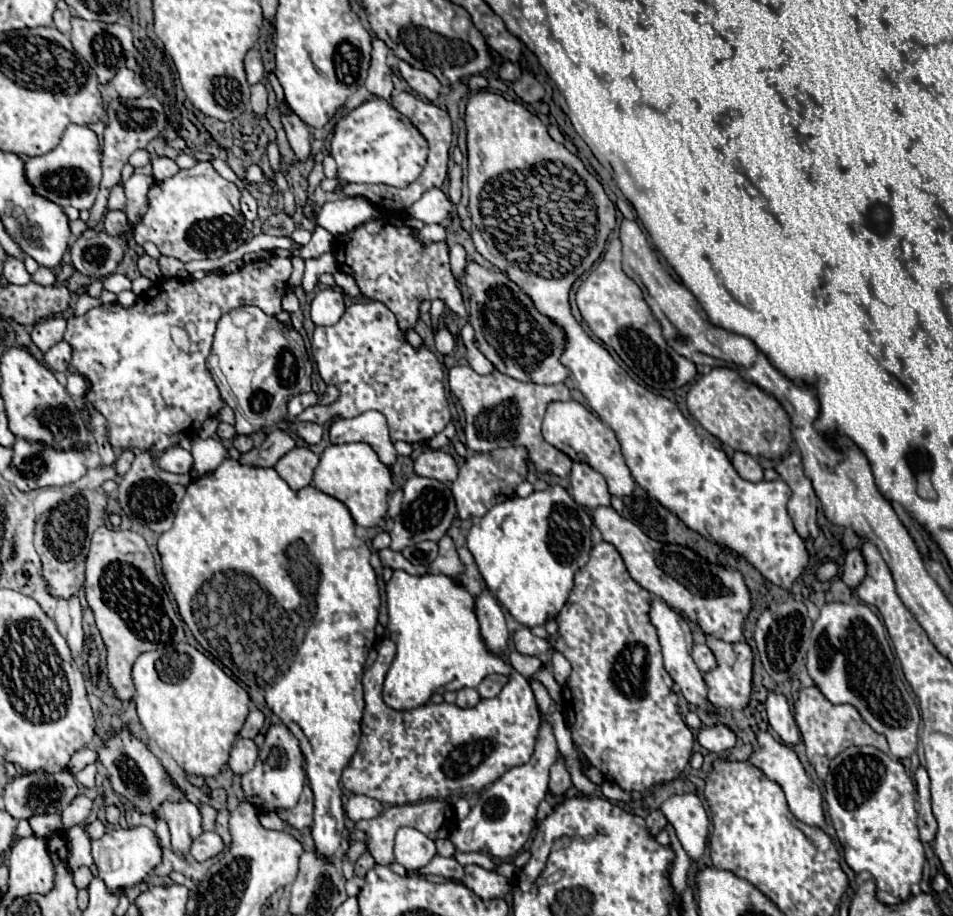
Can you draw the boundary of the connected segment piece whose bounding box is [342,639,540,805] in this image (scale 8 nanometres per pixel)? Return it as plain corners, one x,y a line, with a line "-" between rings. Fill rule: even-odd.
384,639
374,665
364,673
364,717
362,717
362,737
356,753
342,773
344,789
368,795
382,803
400,805
400,803
416,803
424,799
446,797
446,791
460,791
472,787
476,791
494,783
500,775
516,765
524,765
534,751
534,739
540,727
540,711
536,707
534,693
526,677
518,671
510,673
508,685
500,691
500,695
492,699
482,699
476,707
462,709
450,703
426,703
416,709
396,711
382,701
382,677
386,675
392,659
396,655
396,645
390,639

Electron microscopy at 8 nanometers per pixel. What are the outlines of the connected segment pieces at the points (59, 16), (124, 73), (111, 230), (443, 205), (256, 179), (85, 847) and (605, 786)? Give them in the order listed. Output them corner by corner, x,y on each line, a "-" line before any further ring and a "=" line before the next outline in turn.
56,11
54,13
54,25
56,25
56,29
60,31
60,33
64,33
64,35
68,35
70,33
70,19
72,19
72,13
70,11
=
126,67
116,73
116,77
112,79
110,85
116,89
116,93
122,99
136,99
136,97
146,95
146,91
148,91
144,81
142,81
142,77
138,73
126,69
=
108,211
104,217
104,229
108,235
124,235
130,231
124,211
=
430,189
416,203
412,203
412,207
404,211
404,215
430,225
440,223
448,215
448,211
452,211
452,203
448,201
448,197
440,189
=
250,165
250,167
246,169
246,179
248,179
250,183
268,183
268,185
272,185
272,181
264,175
264,171
262,171
258,165
=
82,827
68,829
68,849
70,849
70,859
68,859
70,871
83,865
91,867
94,864
90,855
90,839
=
604,781
600,787
604,796
612,802
628,803
633,800
631,795
623,791
616,783

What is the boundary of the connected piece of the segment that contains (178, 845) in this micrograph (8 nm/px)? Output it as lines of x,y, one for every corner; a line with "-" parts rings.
184,799
180,803
164,803
162,813
172,833
174,853
188,859
192,841
202,833
202,815
198,807

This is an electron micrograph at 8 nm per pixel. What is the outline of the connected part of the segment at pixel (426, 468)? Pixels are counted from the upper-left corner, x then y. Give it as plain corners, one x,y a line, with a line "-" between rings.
426,449
414,463
414,471
422,477
432,477
438,479
442,483
450,483
456,479
458,475
458,467
452,455
444,453
444,451
434,451
434,449

